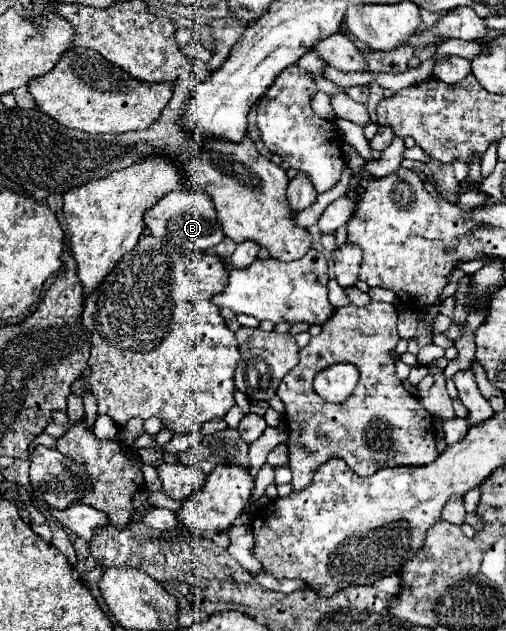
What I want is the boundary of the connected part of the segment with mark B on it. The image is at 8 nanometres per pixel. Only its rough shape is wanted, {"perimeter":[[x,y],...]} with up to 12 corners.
{"perimeter":[[206,193],[160,197],[144,225],[190,251],[224,239]]}

